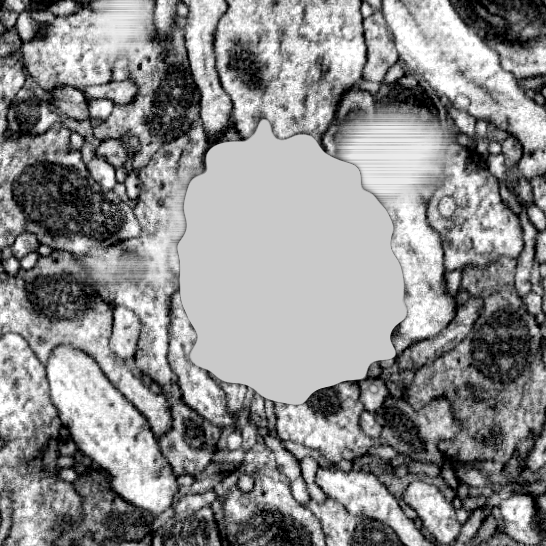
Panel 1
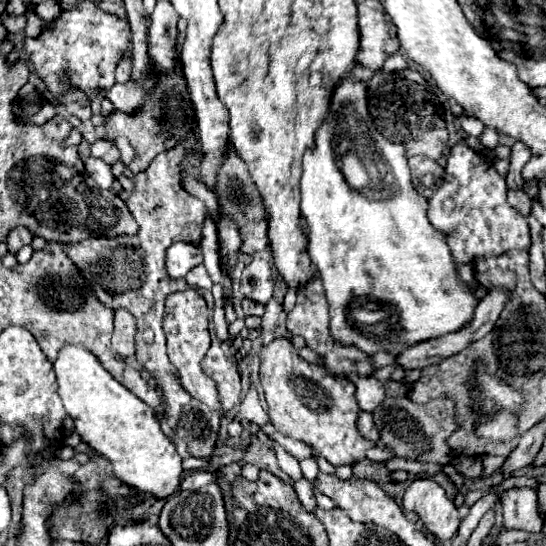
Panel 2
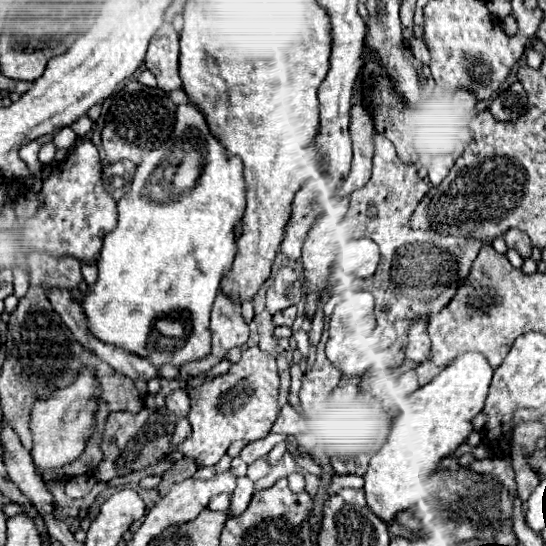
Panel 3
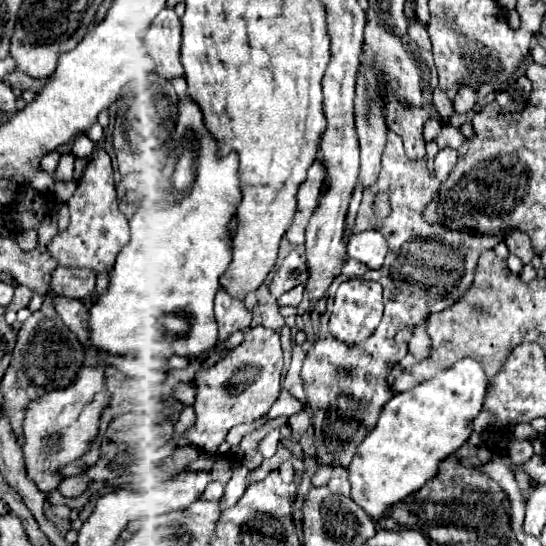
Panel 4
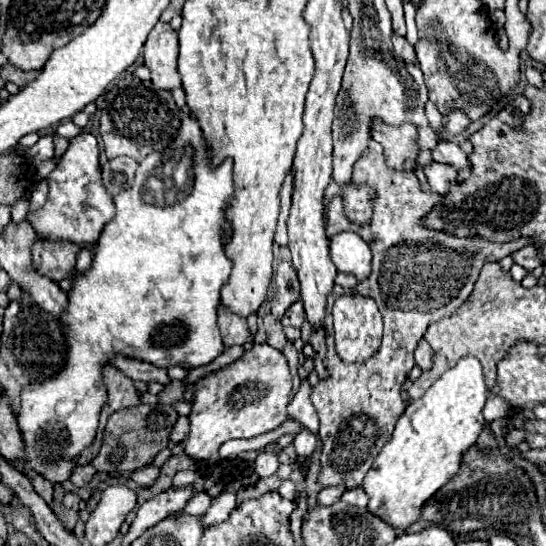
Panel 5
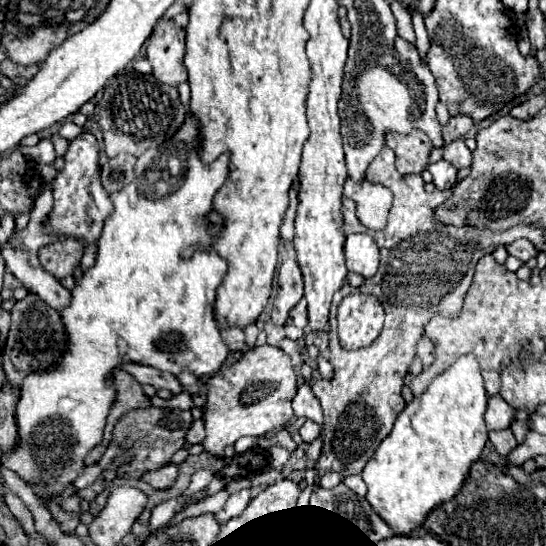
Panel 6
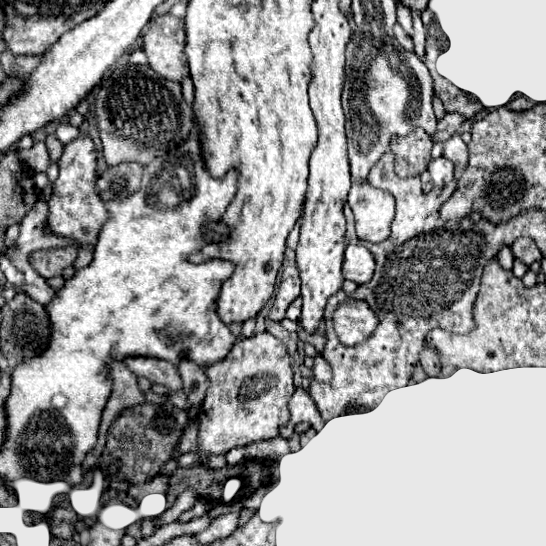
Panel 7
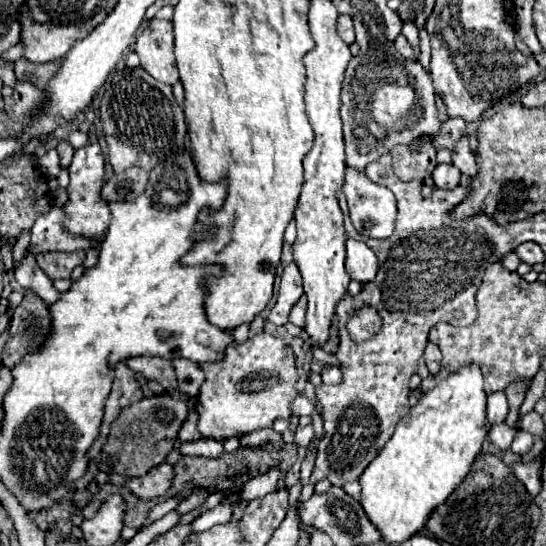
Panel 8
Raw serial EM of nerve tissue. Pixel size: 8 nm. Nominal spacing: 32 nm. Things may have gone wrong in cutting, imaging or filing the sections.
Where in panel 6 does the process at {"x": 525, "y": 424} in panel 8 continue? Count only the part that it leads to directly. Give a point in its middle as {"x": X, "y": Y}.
{"x": 540, "y": 424}

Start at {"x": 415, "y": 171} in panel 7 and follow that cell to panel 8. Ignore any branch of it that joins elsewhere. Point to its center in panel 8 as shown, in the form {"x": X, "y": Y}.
{"x": 410, "y": 166}

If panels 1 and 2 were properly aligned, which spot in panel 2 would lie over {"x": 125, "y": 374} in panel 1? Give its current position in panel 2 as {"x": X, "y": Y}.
{"x": 128, "y": 368}

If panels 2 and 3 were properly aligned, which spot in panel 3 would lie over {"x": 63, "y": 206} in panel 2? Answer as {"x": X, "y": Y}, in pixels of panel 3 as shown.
{"x": 472, "y": 206}

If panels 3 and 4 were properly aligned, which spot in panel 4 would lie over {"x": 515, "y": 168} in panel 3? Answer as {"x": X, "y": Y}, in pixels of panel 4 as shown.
{"x": 519, "y": 165}

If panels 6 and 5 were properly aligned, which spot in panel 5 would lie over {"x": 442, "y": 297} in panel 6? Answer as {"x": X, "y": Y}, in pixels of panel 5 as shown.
{"x": 441, "y": 306}

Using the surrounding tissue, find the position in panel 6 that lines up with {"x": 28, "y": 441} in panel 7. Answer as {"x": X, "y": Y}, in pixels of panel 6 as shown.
{"x": 33, "y": 441}

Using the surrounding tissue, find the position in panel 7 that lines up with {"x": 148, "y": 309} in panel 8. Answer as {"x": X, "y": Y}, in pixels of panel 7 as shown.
{"x": 153, "y": 309}

